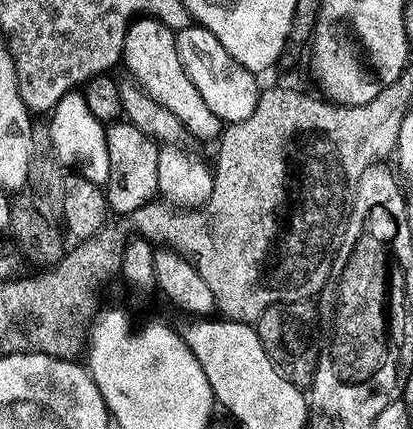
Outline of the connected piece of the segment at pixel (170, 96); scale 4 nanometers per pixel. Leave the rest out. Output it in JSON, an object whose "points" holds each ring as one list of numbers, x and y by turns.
{"points":[[139,17,131,23,126,31,126,41,122,50,122,63,131,71,133,82,137,83,146,94,152,96,164,109,176,113,180,117,183,128,190,131,198,139,217,140,224,130,222,120,208,109,204,97,200,97,200,89,192,85,188,73,184,73,184,65,180,65,180,53,176,53,176,32,168,29,158,19]]}

